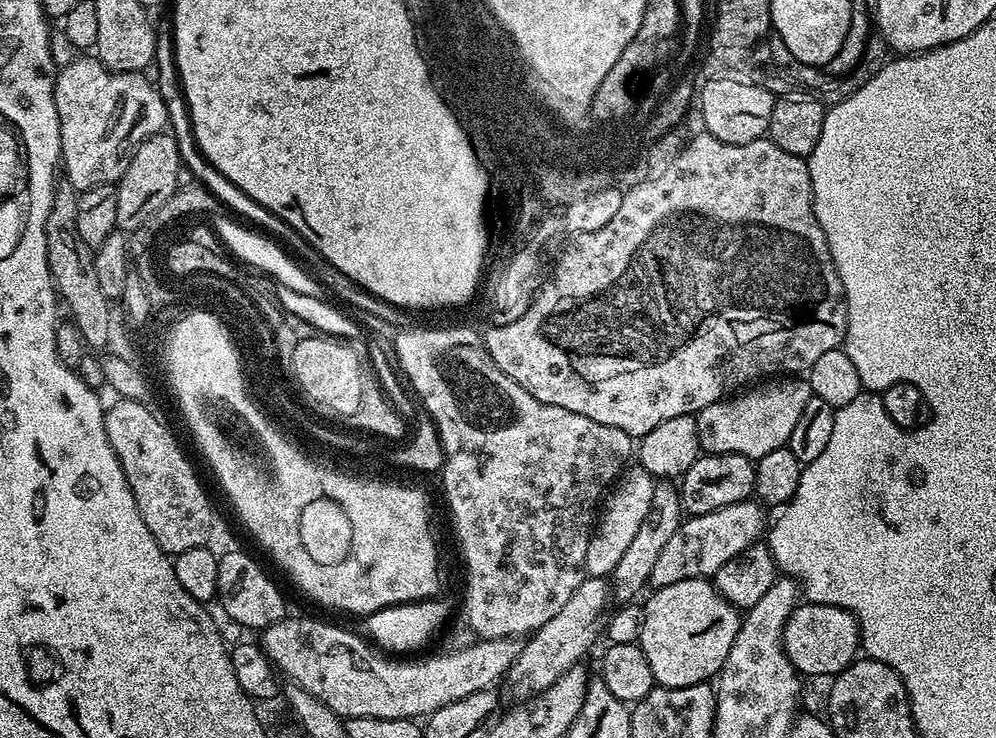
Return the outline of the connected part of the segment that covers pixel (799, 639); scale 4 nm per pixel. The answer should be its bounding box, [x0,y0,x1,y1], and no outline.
[783,603,860,677]

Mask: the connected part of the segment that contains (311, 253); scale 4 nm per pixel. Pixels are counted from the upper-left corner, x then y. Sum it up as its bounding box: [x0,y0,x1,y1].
[154,23,402,324]

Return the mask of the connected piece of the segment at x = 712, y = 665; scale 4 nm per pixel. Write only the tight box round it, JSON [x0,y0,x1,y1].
[638,578,741,688]

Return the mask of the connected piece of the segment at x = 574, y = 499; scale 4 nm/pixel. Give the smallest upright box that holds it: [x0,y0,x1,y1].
[394,328,633,640]

